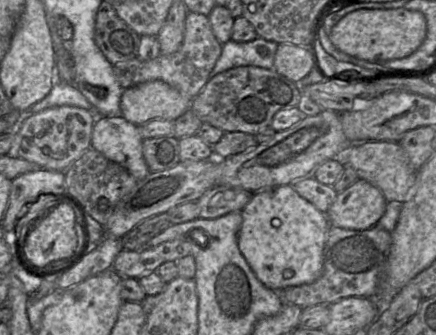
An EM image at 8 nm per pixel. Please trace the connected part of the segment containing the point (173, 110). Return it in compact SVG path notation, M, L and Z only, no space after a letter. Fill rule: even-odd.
M148 81L123 90L120 114L137 126L154 119L174 121L191 108L191 103L191 99L169 84Z

